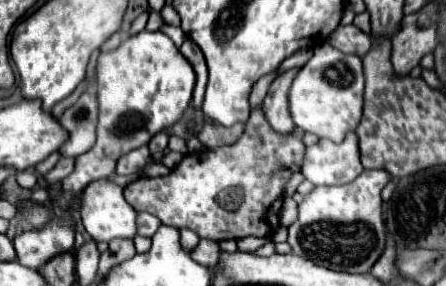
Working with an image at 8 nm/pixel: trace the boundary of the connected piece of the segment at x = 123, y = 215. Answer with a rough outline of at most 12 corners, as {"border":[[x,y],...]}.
{"border":[[112,180],[90,182],[80,216],[96,242],[136,236],[134,208]]}

